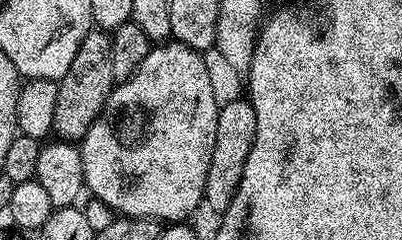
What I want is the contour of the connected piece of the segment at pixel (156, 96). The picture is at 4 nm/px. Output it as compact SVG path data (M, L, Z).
M176 39L154 44L136 71L126 81L114 85L101 113L79 142L86 190L117 215L152 217L162 223L188 218L185 216L195 212L205 196L207 167L215 147L217 111L202 54Z

